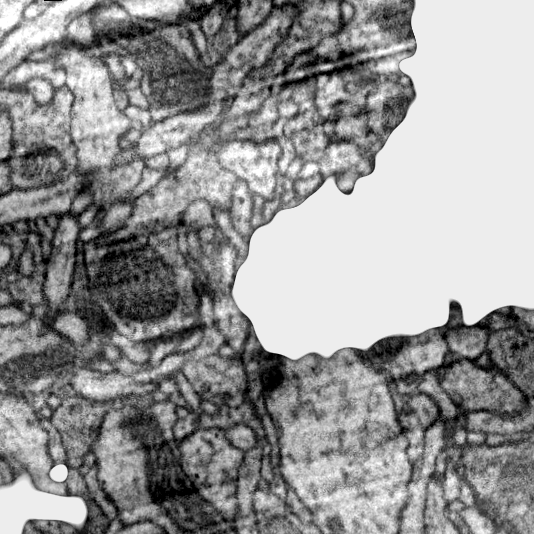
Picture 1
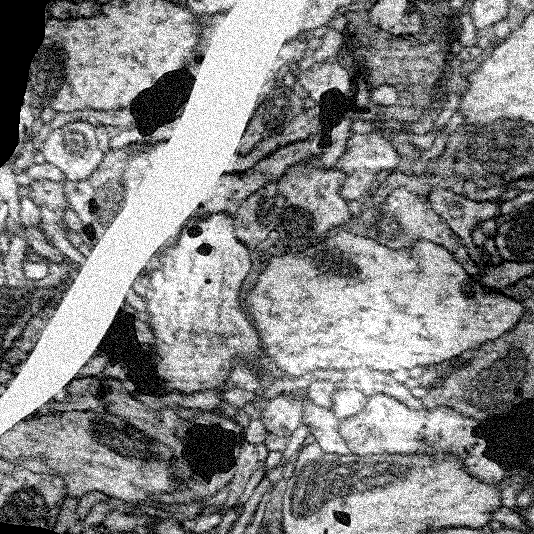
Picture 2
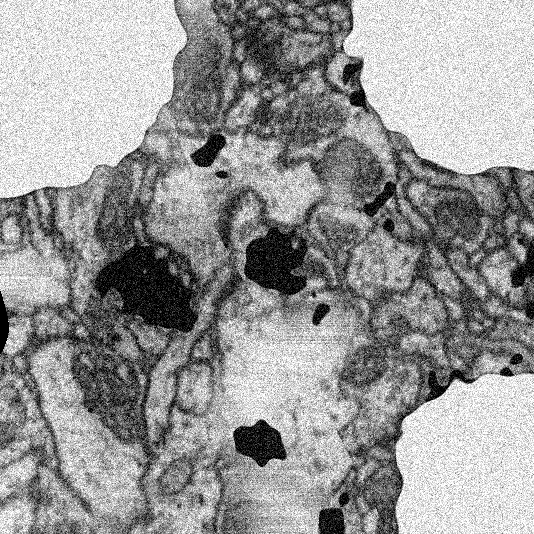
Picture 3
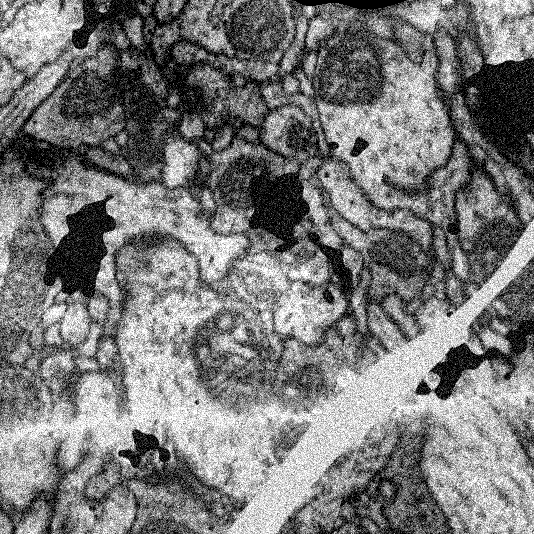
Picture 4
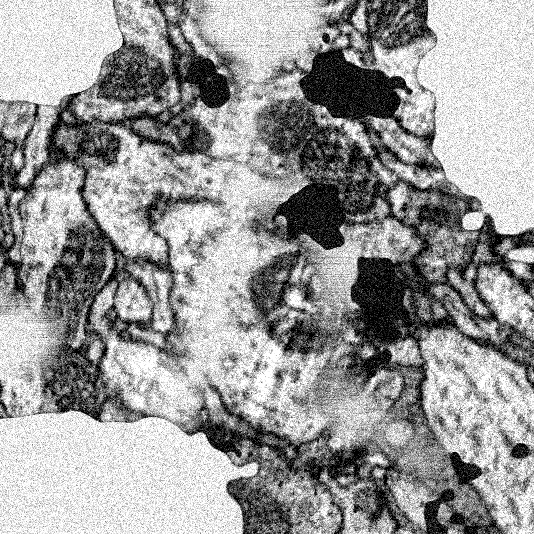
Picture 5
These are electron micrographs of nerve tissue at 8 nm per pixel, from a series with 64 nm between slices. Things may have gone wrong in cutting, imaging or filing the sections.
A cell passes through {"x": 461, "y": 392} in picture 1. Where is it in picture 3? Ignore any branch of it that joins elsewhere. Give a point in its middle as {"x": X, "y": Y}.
{"x": 420, "y": 308}

